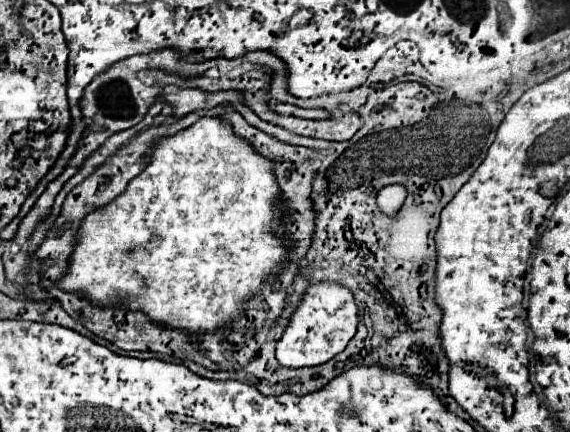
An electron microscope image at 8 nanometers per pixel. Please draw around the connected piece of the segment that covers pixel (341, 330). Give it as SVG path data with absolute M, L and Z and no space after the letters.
M312 283L276 343L275 356L284 367L314 367L342 353L358 327L358 305L348 287L340 283Z

